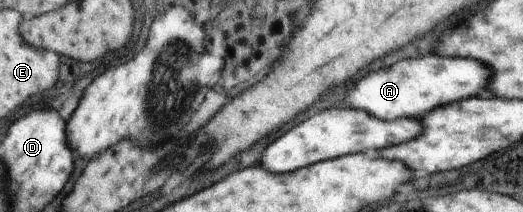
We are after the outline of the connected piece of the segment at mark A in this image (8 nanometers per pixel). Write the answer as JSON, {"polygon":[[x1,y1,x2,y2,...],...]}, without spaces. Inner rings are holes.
{"polygon":[[425,55,419,59,403,59,389,69,369,73,357,83,355,91,349,95,349,103,351,107,363,109,382,120,396,120,402,117,420,118,433,109,479,95,483,89,487,89,489,79,491,71,481,61]]}

